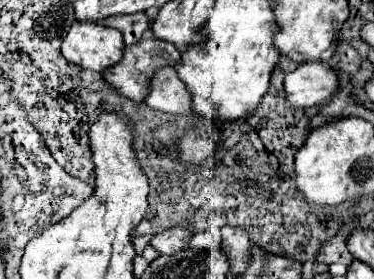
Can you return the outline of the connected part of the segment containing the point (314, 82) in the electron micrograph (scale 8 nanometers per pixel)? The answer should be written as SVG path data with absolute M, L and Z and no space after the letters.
M301 63L285 75L285 103L307 109L325 103L337 89L337 75L327 63Z

